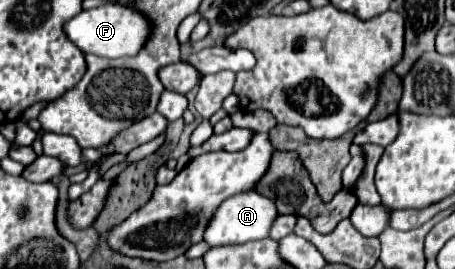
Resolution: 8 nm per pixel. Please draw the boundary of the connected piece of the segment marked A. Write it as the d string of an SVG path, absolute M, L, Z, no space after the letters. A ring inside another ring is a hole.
M248 191L248 193L238 193L230 199L226 199L216 215L212 217L206 233L204 233L204 241L210 247L220 247L220 245L240 245L246 241L258 241L258 239L266 239L272 227L272 221L276 221L278 211L276 205L272 205L272 201L256 191Z

